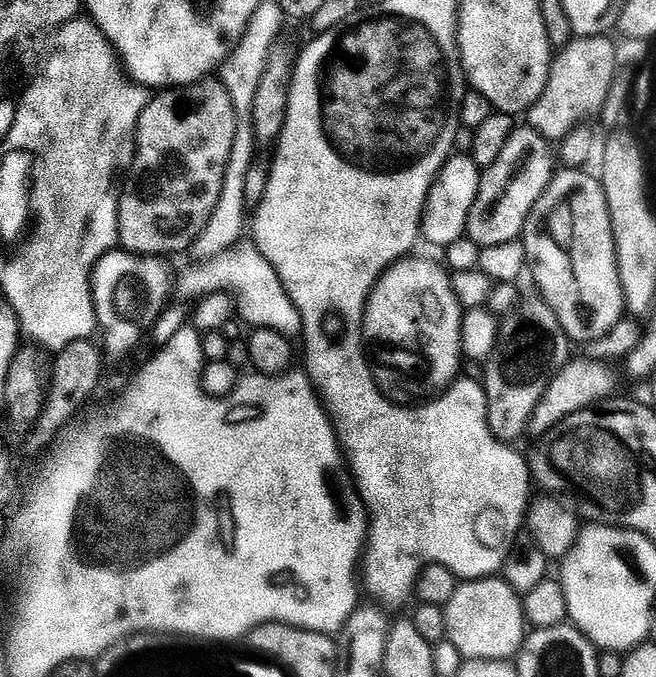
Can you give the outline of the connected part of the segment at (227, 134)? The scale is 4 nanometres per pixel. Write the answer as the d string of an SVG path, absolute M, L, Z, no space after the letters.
M205 78L175 90L161 91L149 99L140 116L140 125L136 127L136 155L127 173L128 185L125 188L123 185L119 193L118 244L121 249L124 247L126 251L137 252L140 256L162 256L168 248L178 247L183 240L192 242L199 237L218 205L235 132L234 106L219 79Z

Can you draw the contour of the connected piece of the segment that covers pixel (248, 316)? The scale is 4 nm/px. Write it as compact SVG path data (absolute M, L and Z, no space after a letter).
M241 239L228 249L213 253L211 259L214 264L220 264L222 272L218 276L218 287L215 291L232 296L239 319L241 316L252 328L272 329L289 338L297 337L303 331L301 315L290 297L285 294L277 272L253 241Z

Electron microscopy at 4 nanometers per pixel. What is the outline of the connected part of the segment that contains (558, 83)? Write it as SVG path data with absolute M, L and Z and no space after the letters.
M607 35L576 36L555 53L546 90L542 90L536 105L526 113L527 123L545 140L565 140L571 132L587 125L591 116L596 118L601 115L618 71L616 48L608 39Z

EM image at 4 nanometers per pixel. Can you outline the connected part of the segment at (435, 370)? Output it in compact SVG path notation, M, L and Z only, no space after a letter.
M412 259L397 260L381 273L368 293L362 325L369 341L377 340L396 352L404 352L400 360L404 372L375 373L380 391L401 406L435 397L451 388L461 375L462 309L452 289L452 276L443 263Z

